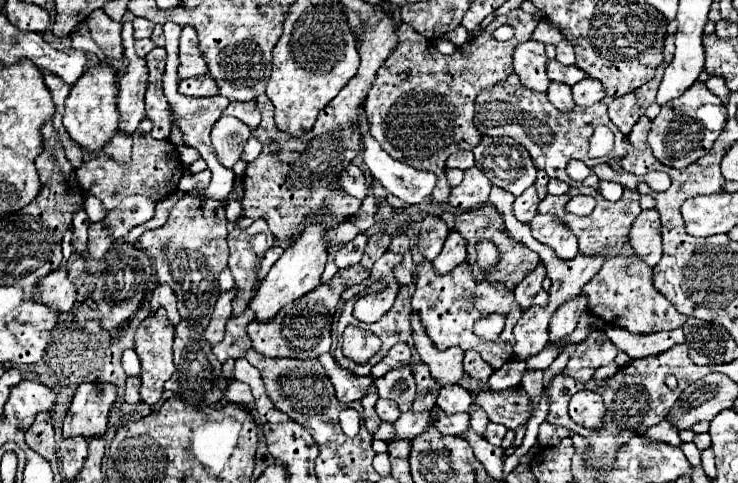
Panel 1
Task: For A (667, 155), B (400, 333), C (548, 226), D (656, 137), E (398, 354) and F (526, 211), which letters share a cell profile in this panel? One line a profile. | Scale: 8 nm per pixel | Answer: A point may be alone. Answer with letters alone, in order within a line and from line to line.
A D
B
C
E
F

